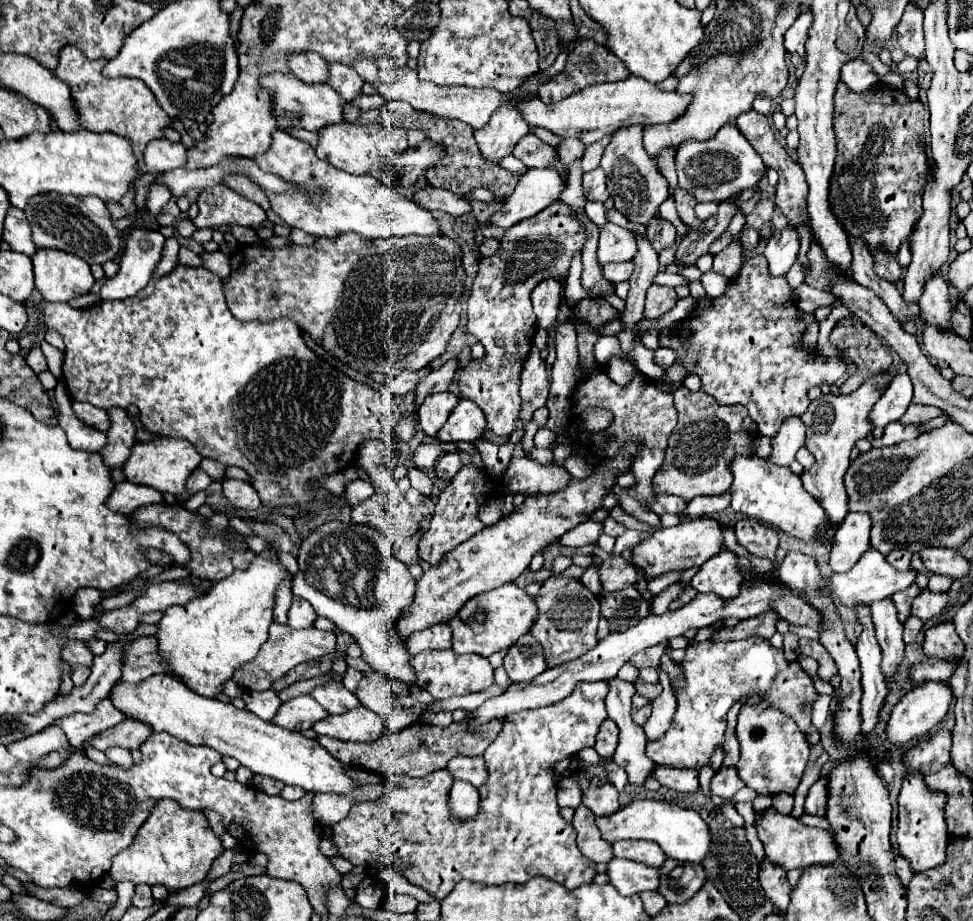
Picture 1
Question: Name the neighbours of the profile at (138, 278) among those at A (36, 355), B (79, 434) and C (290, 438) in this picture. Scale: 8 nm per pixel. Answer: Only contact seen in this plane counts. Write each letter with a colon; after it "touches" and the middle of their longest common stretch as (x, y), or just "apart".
A: apart
B: apart
C: touches (128, 298)

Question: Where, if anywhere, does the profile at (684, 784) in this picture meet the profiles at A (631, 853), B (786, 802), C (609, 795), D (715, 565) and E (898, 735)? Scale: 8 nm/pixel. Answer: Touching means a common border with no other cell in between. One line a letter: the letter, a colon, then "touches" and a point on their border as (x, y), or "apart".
A: apart
B: apart
C: apart
D: apart
E: apart

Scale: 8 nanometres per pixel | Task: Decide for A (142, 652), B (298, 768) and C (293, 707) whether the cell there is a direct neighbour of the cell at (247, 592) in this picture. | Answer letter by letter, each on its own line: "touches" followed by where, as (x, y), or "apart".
A: touches (162, 655)
B: touches (196, 691)
C: apart

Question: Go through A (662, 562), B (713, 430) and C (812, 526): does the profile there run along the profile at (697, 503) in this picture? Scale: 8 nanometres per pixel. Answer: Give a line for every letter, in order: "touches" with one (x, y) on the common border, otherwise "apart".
A: touches (694, 517)
B: touches (708, 495)
C: touches (731, 497)

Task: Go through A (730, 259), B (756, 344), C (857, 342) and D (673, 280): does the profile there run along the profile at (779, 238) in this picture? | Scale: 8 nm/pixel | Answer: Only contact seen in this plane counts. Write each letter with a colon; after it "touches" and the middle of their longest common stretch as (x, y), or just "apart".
A: apart
B: touches (768, 270)
C: apart
D: apart

